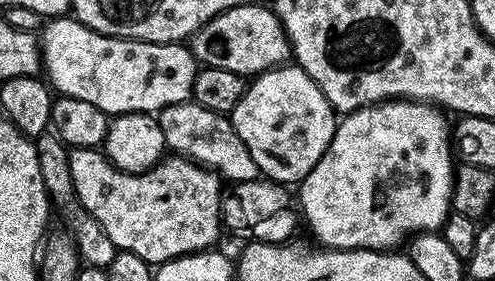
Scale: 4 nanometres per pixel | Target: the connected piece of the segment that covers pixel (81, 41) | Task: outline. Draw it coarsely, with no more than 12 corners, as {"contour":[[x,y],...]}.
{"contour":[[74,17],[39,32],[57,96],[109,117],[192,99],[183,42],[123,39]]}

